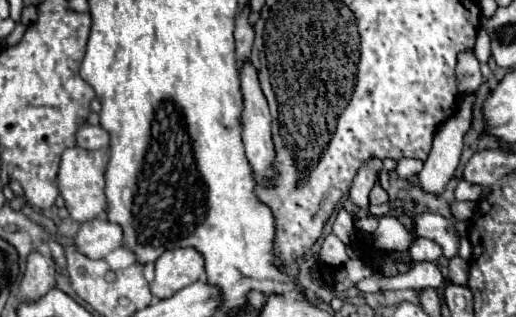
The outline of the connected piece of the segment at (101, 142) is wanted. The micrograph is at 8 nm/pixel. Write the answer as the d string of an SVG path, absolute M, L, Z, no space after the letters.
M89 123L79 127L79 131L75 133L75 139L77 139L77 145L83 149L107 149L109 145L109 133L103 127L89 125Z

